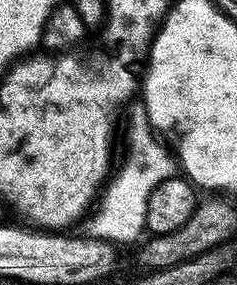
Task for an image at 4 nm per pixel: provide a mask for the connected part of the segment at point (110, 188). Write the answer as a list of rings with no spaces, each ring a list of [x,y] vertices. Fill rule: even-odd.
[[[133,102],[131,111],[132,120],[128,123],[128,156],[125,157],[120,172],[117,175],[115,172],[110,182],[103,188],[102,198],[98,203],[100,212],[87,220],[87,223],[89,222],[87,234],[91,238],[107,239],[114,245],[128,243],[138,238],[140,234],[145,234],[146,201],[150,193],[154,193],[158,184],[173,178],[178,171],[178,163],[173,152],[166,146],[165,140],[153,130],[143,102]]]

